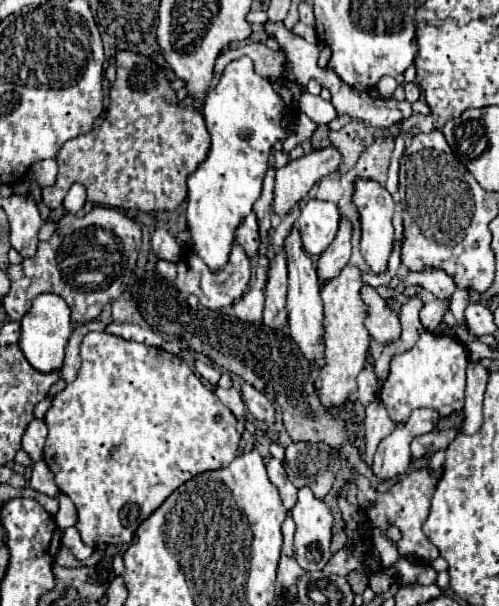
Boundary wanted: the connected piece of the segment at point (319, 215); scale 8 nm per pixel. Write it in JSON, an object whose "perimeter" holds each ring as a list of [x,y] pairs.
{"perimeter":[[[310,199],[304,205],[298,223],[300,223],[300,233],[306,253],[320,255],[336,237],[340,213],[334,203]]]}

